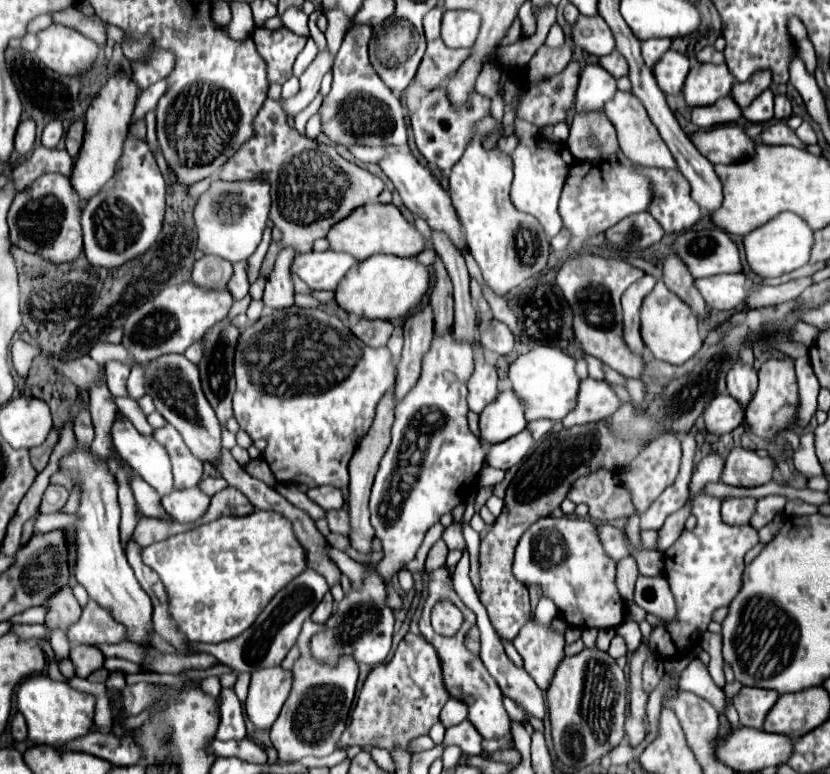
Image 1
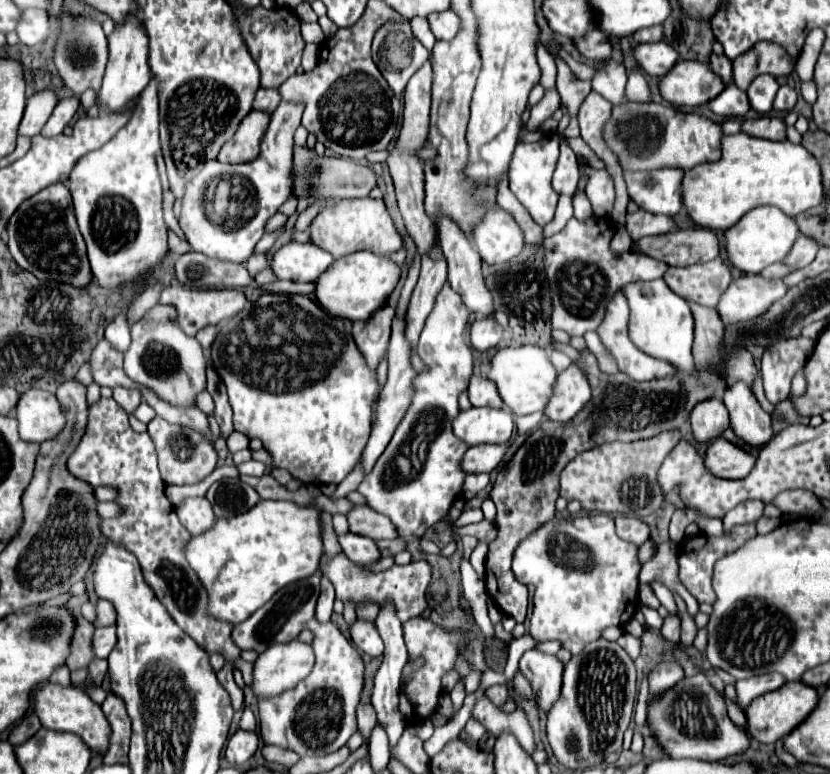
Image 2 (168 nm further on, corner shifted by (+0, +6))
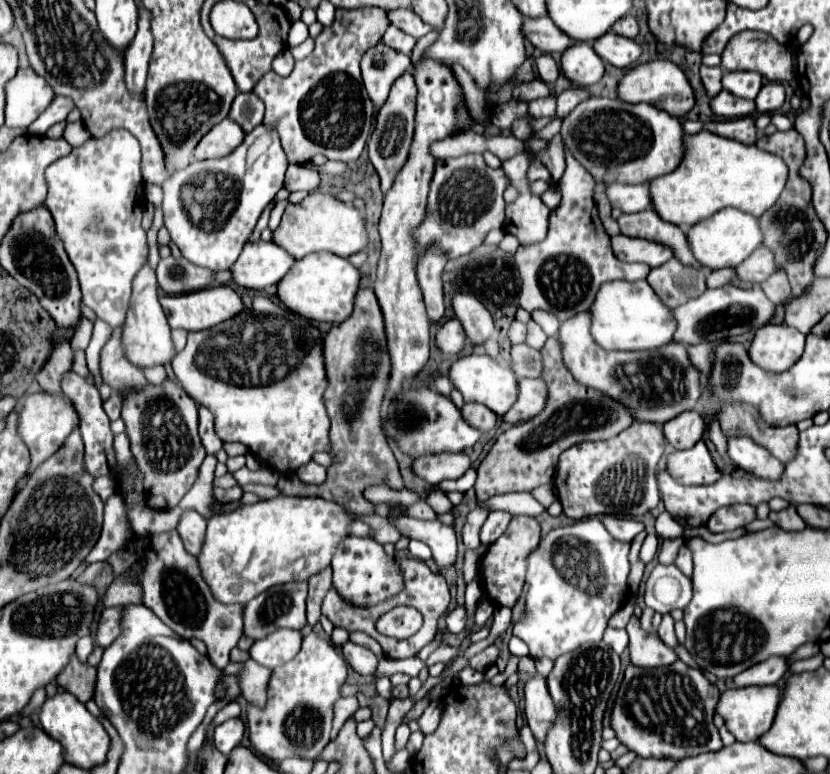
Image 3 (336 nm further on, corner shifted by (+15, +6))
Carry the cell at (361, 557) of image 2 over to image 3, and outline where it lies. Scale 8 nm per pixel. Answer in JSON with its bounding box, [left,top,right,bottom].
[332,536,402,606]

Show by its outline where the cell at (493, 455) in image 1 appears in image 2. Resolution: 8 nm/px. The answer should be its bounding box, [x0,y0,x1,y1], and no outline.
[461,444,509,474]

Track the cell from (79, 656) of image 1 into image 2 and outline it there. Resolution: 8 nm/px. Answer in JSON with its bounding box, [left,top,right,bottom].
[93,626,117,658]

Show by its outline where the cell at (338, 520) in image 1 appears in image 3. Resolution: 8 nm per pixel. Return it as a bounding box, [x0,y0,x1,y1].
[388,518,456,568]

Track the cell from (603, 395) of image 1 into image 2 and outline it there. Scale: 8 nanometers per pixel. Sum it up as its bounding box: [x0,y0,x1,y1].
[543,364,591,422]

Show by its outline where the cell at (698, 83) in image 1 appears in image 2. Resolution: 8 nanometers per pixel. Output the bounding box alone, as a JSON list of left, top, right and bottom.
[659,60,723,106]

